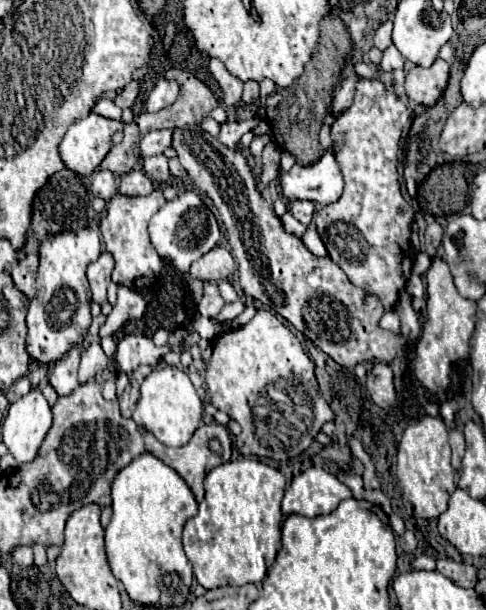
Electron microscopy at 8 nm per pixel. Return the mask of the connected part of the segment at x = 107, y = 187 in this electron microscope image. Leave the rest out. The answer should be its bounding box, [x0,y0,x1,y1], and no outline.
[92,170,118,202]

